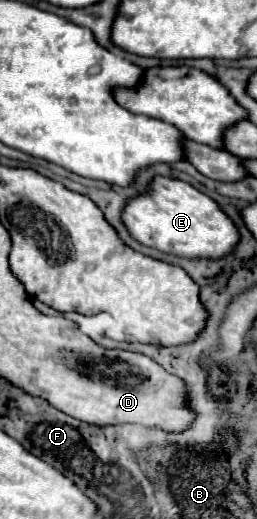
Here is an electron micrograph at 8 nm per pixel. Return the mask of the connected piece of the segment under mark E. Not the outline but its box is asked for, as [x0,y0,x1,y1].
[124,177,240,261]

